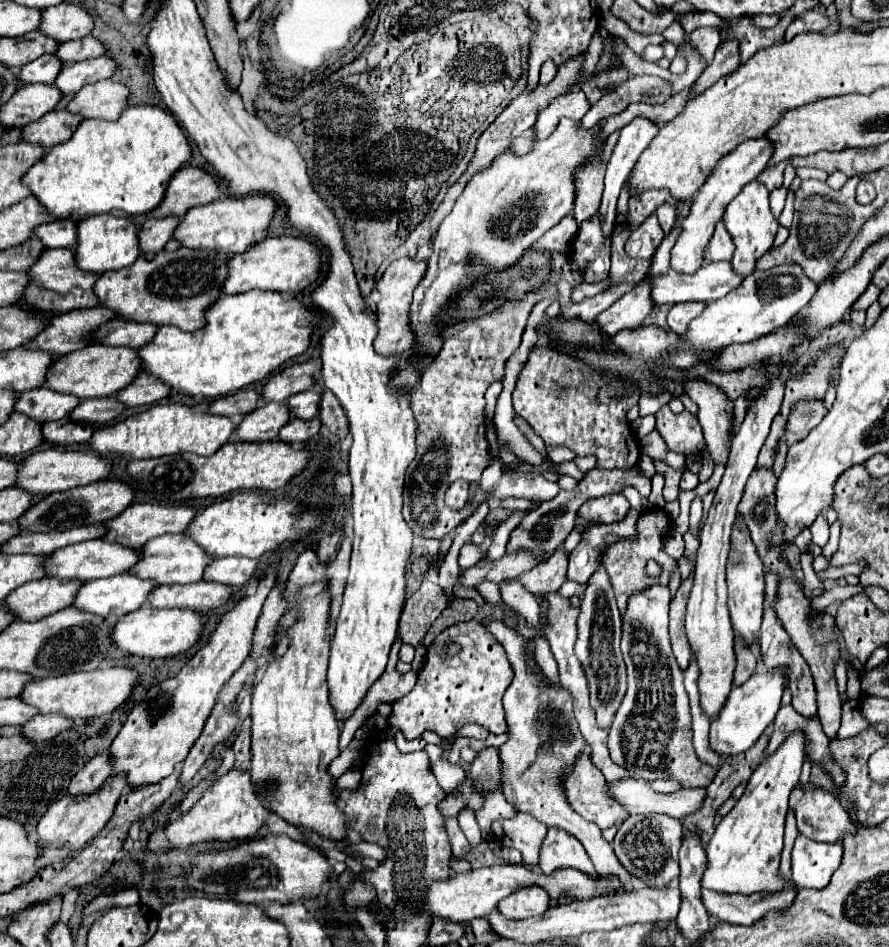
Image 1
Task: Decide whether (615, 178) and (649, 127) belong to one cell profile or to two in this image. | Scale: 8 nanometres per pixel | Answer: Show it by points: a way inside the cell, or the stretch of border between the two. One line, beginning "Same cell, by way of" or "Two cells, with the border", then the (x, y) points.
Same cell, by way of (632, 154)

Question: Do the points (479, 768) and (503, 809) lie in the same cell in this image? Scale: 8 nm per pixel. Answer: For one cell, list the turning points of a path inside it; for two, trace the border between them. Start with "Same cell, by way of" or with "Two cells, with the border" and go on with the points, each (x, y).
Two cells, with the border (475, 813), (478, 813), (478, 811), (482, 809), (483, 802), (485, 801), (485, 797), (487, 794), (499, 793), (500, 791), (502, 791)

